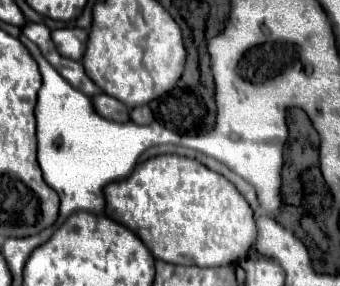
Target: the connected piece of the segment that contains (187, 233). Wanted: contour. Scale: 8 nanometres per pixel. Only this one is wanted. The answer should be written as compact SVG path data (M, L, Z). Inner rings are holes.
M155 156L139 164L131 178L105 188L105 214L131 228L151 250L169 264L225 266L245 260L255 246L257 224L253 208L221 174L185 156Z

